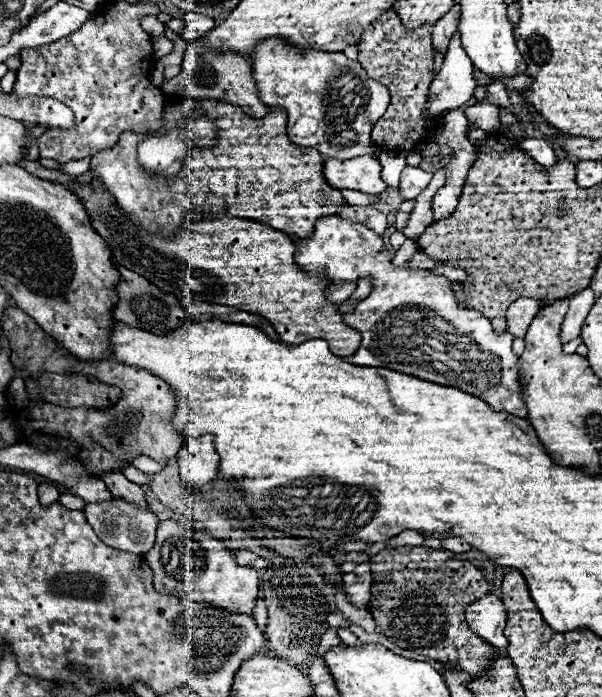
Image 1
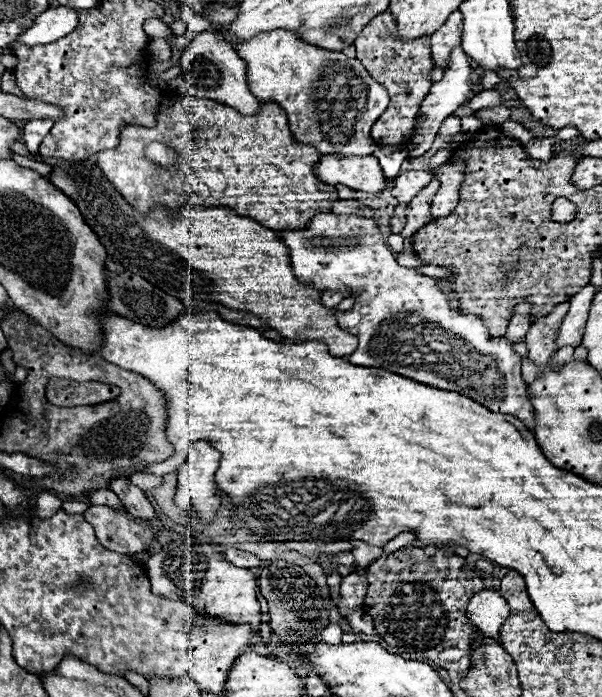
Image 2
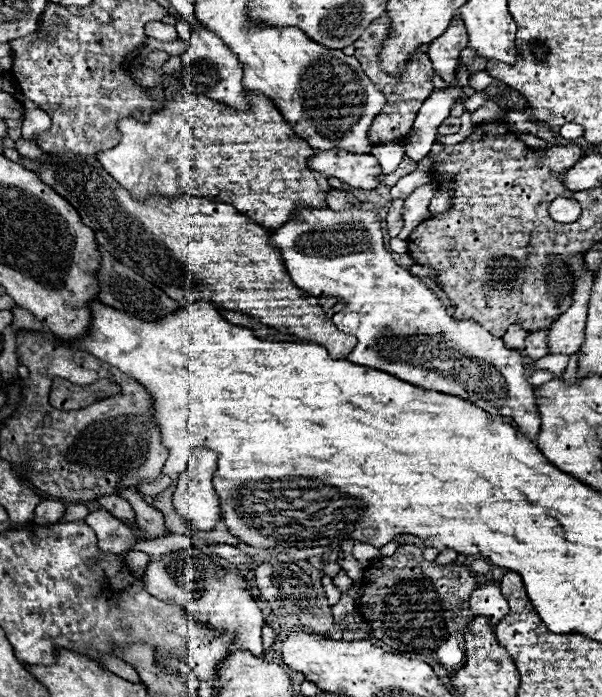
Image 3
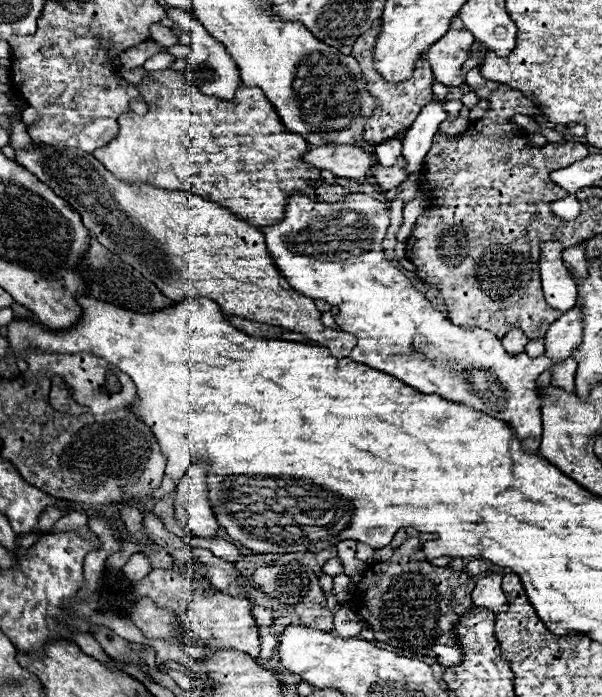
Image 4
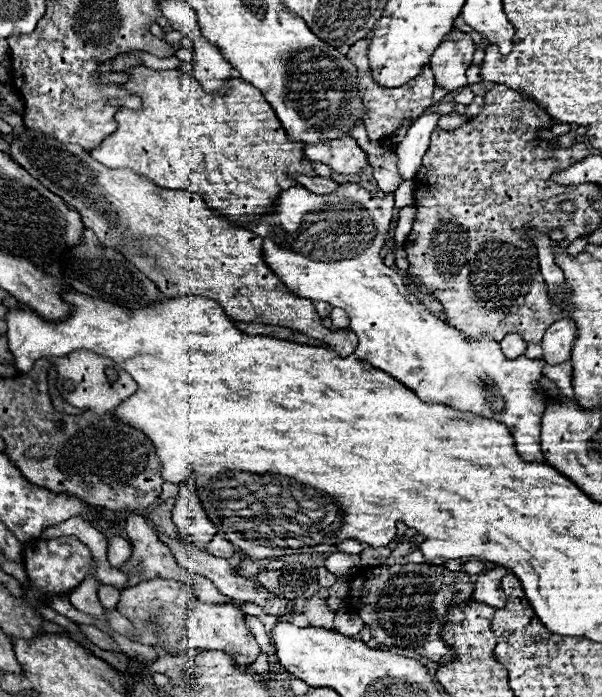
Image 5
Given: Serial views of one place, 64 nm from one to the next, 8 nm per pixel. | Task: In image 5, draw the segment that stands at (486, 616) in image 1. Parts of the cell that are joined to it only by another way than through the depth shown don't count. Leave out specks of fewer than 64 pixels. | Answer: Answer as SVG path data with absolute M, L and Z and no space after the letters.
M502 566L480 574L478 580L476 580L476 590L474 590L472 598L478 600L478 602L488 604L488 606L492 606L492 608L502 608L502 604L506 604L506 594L502 592L500 580L502 580L506 574L508 574L508 570L502 568Z

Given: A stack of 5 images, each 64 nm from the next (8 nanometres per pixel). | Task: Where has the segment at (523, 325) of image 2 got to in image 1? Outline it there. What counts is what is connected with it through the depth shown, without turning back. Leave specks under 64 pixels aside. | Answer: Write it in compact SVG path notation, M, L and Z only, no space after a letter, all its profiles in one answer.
M518 298L506 312L506 322L508 322L508 332L516 338L524 338L526 328L538 314L540 306L538 300L534 298Z

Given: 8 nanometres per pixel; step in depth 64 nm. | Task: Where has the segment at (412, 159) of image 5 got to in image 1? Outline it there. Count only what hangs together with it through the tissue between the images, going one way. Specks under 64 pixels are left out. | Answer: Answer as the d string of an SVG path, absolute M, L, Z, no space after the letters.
M456 34L448 46L448 54L444 56L444 62L442 62L442 68L440 72L436 74L436 78L432 80L430 84L430 96L428 96L428 102L426 102L426 110L430 112L430 124L426 126L422 138L418 140L416 144L416 150L414 152L422 152L432 140L434 140L434 128L436 128L436 122L440 118L444 118L450 110L456 110L460 108L464 102L468 102L474 94L474 88L476 88L476 82L474 82L474 66L470 62L470 58L466 56L462 44L460 44L460 34Z

